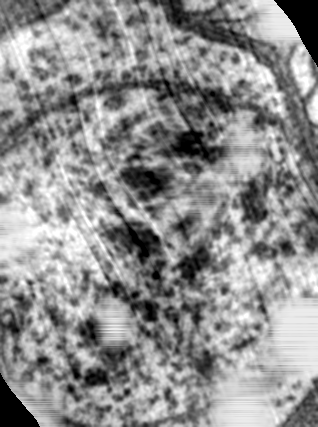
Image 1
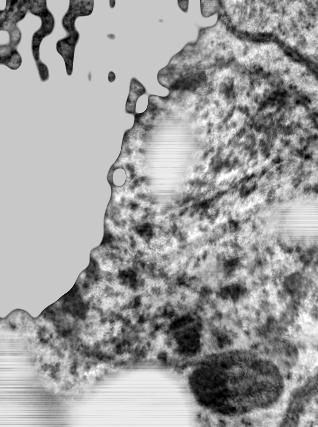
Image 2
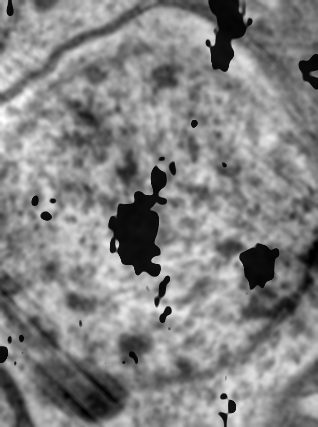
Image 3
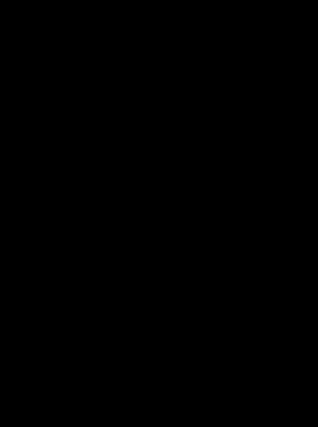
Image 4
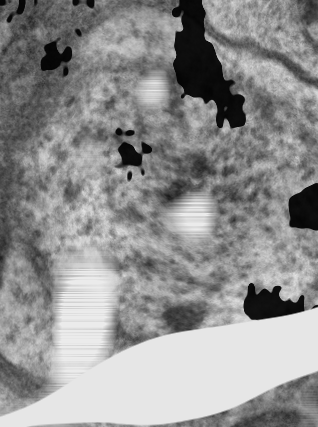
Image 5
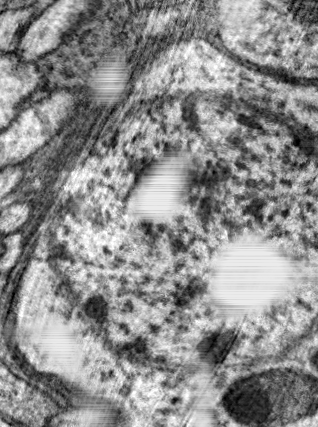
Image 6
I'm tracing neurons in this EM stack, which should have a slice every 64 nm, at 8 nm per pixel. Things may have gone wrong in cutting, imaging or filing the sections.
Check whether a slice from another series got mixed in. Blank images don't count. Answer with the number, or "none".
none

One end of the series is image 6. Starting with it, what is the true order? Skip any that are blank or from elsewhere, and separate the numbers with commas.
6, 5, 2, 3, 1

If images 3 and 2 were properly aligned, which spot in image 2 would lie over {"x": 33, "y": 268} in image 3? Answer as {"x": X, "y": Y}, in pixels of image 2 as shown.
{"x": 272, "y": 262}

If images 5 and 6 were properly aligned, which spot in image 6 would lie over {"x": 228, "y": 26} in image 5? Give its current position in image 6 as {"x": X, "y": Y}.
{"x": 250, "y": 48}

